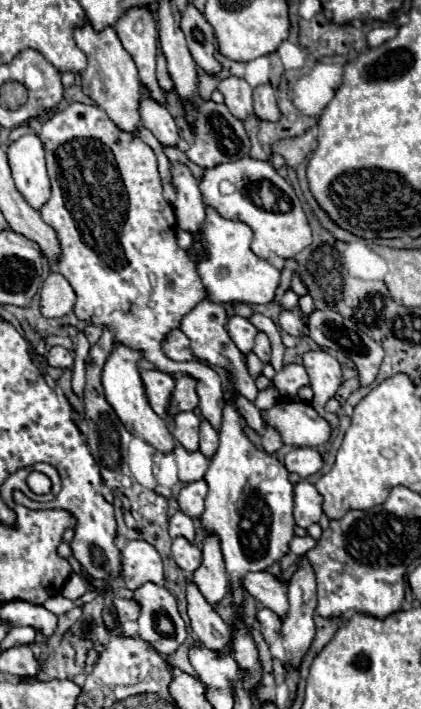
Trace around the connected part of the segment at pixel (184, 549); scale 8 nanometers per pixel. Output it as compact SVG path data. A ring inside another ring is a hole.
M176 537L172 541L172 557L176 565L186 573L194 573L196 567L200 567L200 549L184 537Z

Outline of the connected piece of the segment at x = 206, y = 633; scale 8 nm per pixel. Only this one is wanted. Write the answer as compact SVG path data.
M188 577L188 617L198 641L204 643L204 647L208 647L210 651L220 651L220 647L228 643L230 625L224 623L220 615L206 603L206 599L200 595L190 577Z

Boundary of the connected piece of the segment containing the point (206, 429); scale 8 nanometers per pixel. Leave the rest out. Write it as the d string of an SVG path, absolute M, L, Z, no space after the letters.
M202 421L200 427L200 453L208 459L212 459L218 451L218 433L212 429L208 421Z

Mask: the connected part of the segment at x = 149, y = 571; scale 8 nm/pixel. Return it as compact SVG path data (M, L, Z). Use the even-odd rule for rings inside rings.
M130 541L122 549L122 577L128 589L142 587L144 583L164 583L162 557L146 541Z

